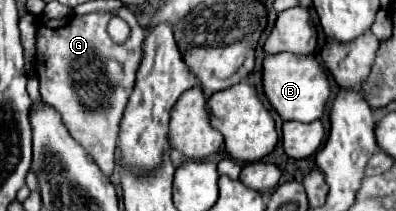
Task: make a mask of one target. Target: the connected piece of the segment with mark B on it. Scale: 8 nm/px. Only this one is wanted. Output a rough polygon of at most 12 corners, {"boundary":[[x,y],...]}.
{"boundary":[[313,56],[263,60],[263,92],[283,120],[319,120],[329,82]]}

